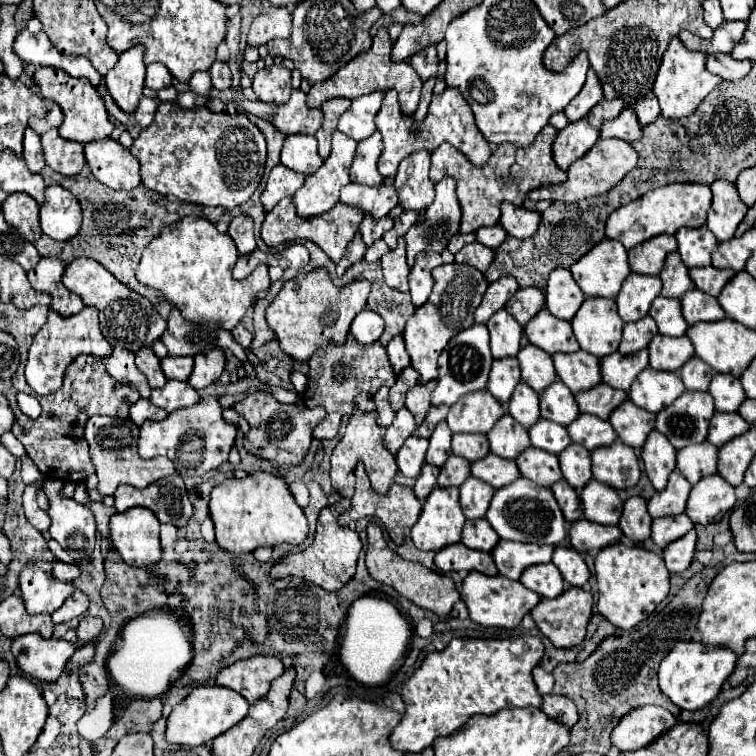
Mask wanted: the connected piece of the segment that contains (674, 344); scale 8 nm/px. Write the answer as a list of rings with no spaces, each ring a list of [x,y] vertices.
[[[657,334],[649,342],[647,350],[649,350],[649,366],[653,370],[669,370],[669,372],[677,372],[695,354],[693,344],[687,336],[669,338]]]

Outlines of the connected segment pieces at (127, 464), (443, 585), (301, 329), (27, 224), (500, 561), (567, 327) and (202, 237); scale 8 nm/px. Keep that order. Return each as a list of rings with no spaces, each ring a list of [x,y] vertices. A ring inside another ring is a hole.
[[[91,416],[85,426],[85,440],[91,448],[91,458],[99,476],[97,490],[101,494],[113,494],[119,484],[131,484],[137,488],[145,488],[151,482],[171,476],[175,472],[173,462],[169,458],[151,458],[143,460],[137,454],[137,440],[139,440],[139,428],[133,424],[133,420],[121,420],[113,416]]]
[[[369,522],[369,526],[367,526],[367,552],[365,552],[365,562],[367,562],[369,574],[375,580],[393,586],[401,596],[413,600],[419,608],[425,608],[425,610],[431,610],[431,612],[443,616],[443,614],[449,614],[451,608],[453,608],[453,604],[461,600],[461,596],[459,596],[459,592],[455,588],[455,582],[449,576],[439,574],[439,572],[433,572],[433,570],[425,568],[423,564],[405,560],[397,552],[393,552],[387,546],[387,542],[385,542],[379,524],[375,524],[375,522]]]
[[[325,268],[309,274],[299,274],[283,284],[275,300],[267,308],[267,324],[279,338],[281,350],[295,360],[309,360],[311,354],[327,342],[345,342],[353,318],[365,308],[369,296],[369,282],[359,278],[345,286],[335,286]]]
[[[11,194],[3,206],[1,212],[5,220],[17,228],[17,232],[27,240],[27,242],[37,242],[41,238],[41,228],[39,228],[39,204],[35,198],[29,198],[25,194]]]
[[[499,540],[493,548],[491,556],[497,564],[499,574],[519,580],[525,568],[533,564],[545,564],[551,560],[553,548],[551,546],[533,546],[533,544],[517,544],[511,540]]]
[[[545,308],[529,320],[525,334],[531,344],[543,348],[549,354],[579,350],[579,342],[575,340],[571,324],[567,320],[553,318],[553,314],[549,314]]]
[[[187,216],[181,222],[167,226],[149,246],[143,250],[143,258],[137,266],[137,280],[165,294],[165,298],[181,310],[183,318],[193,324],[215,322],[225,330],[233,330],[247,308],[253,304],[255,292],[267,290],[271,280],[267,266],[257,266],[249,278],[237,282],[231,270],[239,258],[233,238],[223,234],[203,216]]]

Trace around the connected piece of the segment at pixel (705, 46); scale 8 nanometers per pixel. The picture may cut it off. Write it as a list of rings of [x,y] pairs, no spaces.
[[[723,22],[713,38],[703,40],[703,38],[695,38],[695,34],[691,34],[689,30],[681,30],[679,40],[689,48],[689,50],[701,50],[705,54],[719,54],[719,52],[731,52],[733,46],[741,40],[745,32],[745,22]]]

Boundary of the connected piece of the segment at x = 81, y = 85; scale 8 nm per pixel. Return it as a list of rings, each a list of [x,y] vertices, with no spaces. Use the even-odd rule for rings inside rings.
[[[37,68],[35,72],[35,82],[39,86],[39,92],[43,98],[49,98],[53,102],[57,102],[65,114],[65,122],[59,126],[59,134],[67,140],[75,140],[81,144],[93,142],[93,140],[103,140],[109,138],[109,134],[113,132],[113,122],[109,120],[109,114],[105,110],[105,104],[97,92],[97,88],[87,80],[87,78],[73,78],[69,74],[65,74],[63,70],[57,68]]]

